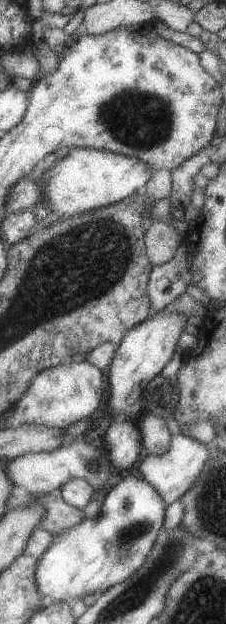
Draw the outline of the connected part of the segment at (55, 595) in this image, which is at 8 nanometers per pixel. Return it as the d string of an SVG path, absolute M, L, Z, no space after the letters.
M129 476L113 488L107 490L106 498L100 507L97 518L87 516L74 527L53 535L53 542L47 552L39 558L36 568L37 584L40 593L48 602L74 602L77 599L96 597L114 586L126 582L149 558L166 521L164 498L143 476Z

